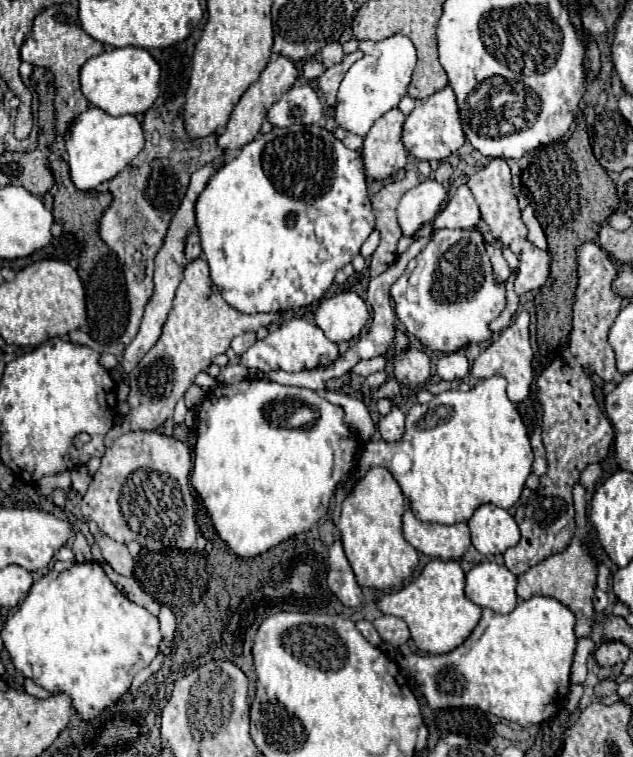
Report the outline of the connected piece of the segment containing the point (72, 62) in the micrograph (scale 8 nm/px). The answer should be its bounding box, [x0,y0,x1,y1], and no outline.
[21,3,103,135]

